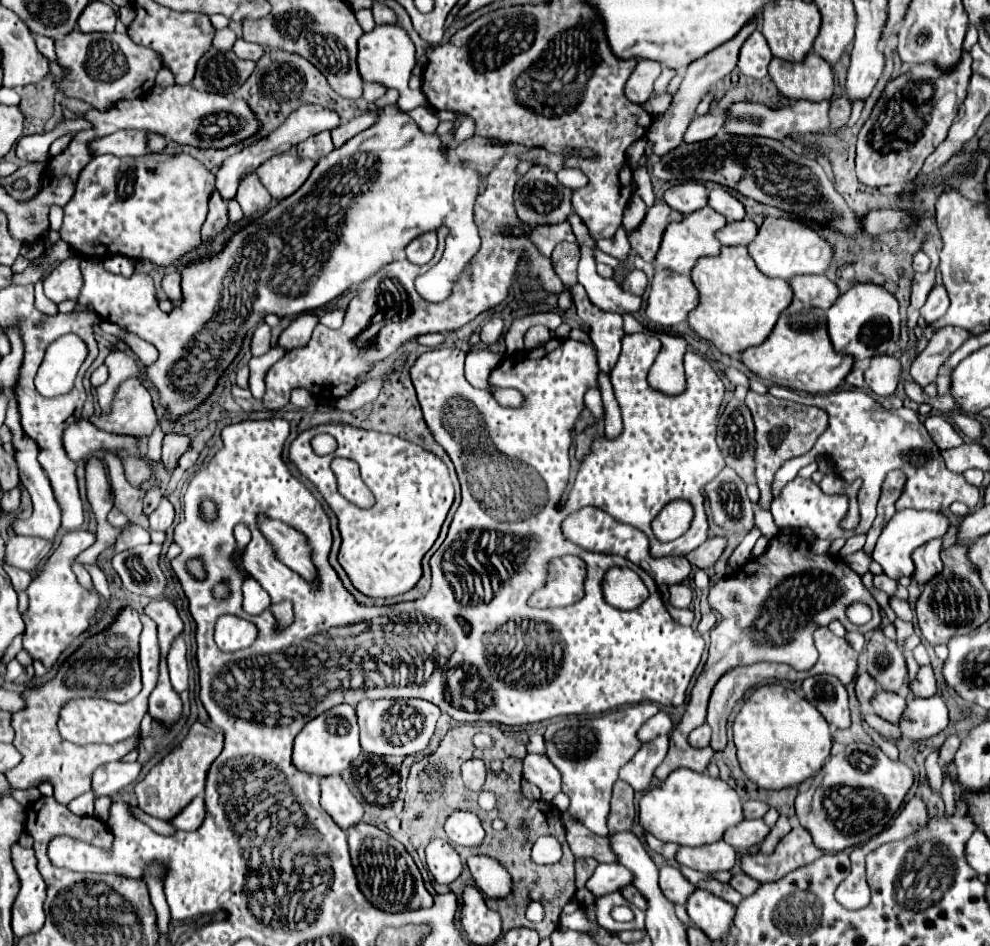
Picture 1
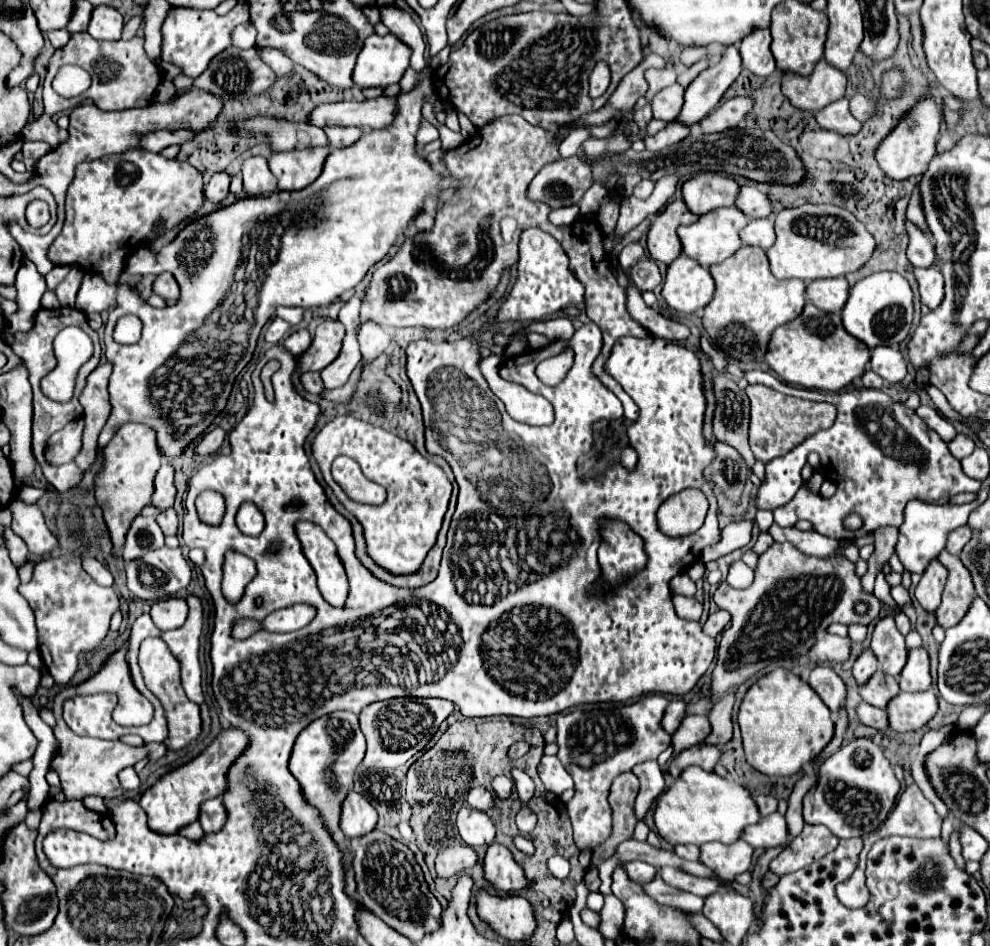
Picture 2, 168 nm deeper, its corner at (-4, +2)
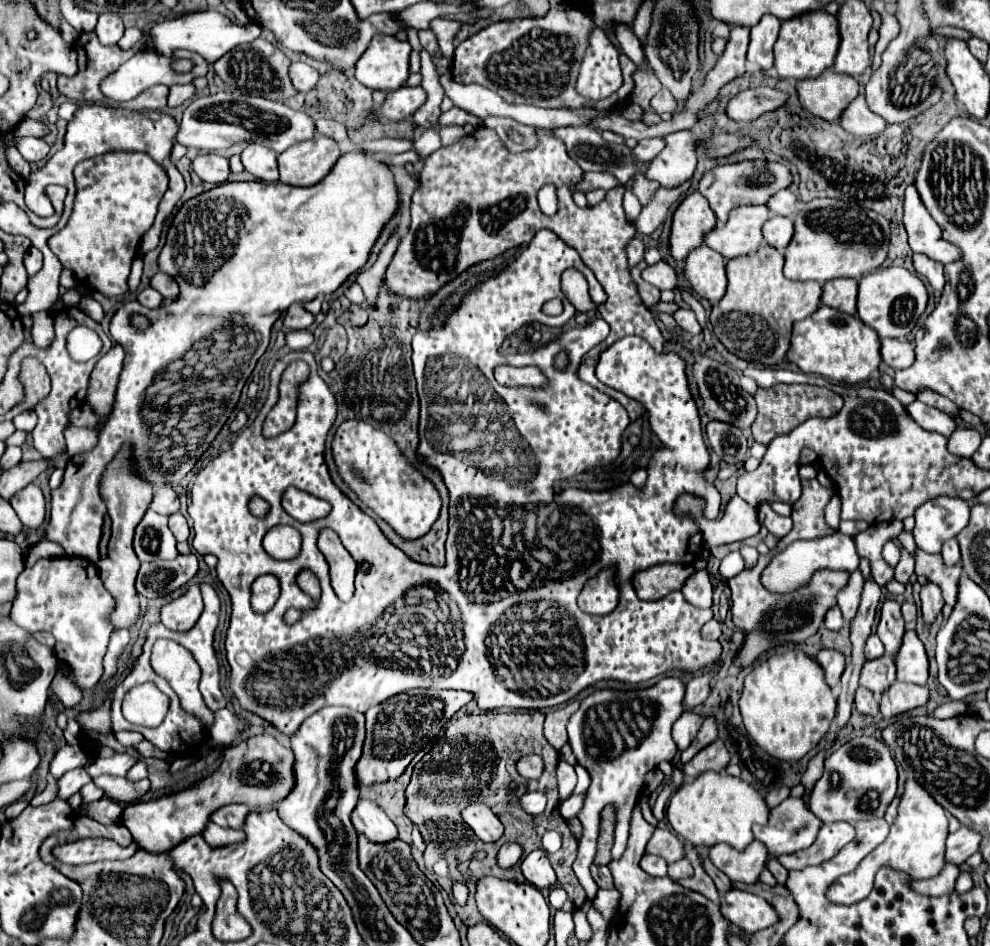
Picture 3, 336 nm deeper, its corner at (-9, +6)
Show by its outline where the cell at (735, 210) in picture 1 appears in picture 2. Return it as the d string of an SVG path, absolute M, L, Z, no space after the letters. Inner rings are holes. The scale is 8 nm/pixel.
M743 187L743 191L739 193L739 199L735 203L739 209L743 209L743 213L749 219L759 219L759 217L771 217L775 213L773 209L773 201L761 193L755 187Z

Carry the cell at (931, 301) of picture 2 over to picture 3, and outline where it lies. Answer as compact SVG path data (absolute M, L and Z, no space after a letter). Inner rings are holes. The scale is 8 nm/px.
M914 255L914 269L916 269L918 275L928 279L928 283L932 285L934 291L944 289L946 279L944 279L944 273L942 273L942 263L936 263L926 255Z

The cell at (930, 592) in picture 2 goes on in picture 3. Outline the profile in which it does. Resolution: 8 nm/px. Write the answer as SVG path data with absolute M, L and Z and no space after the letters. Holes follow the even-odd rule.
M924 583L922 591L920 591L920 599L922 599L922 617L926 623L932 623L942 607L944 607L944 599L940 593L940 587L936 587L936 583Z

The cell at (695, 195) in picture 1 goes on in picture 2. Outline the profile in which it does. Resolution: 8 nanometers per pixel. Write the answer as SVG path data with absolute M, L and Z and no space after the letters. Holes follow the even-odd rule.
M701 173L683 183L683 199L689 211L701 217L717 207L733 205L739 189L741 185L733 177L719 173Z

